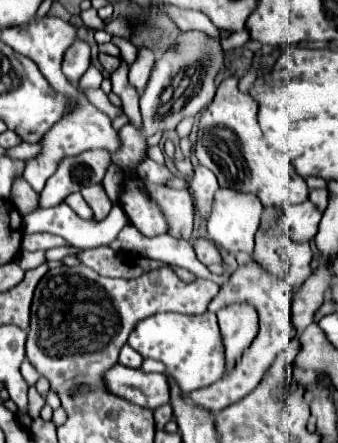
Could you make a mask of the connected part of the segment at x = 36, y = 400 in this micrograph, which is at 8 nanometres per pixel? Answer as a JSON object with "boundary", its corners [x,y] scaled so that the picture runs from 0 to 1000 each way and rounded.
{"boundary":[[[104,871],[86,874],[83,901],[86,901],[83,907],[86,937],[95,946],[104,946],[107,941],[118,939],[118,928],[133,914],[133,907],[127,907],[127,901],[112,887]]]}

